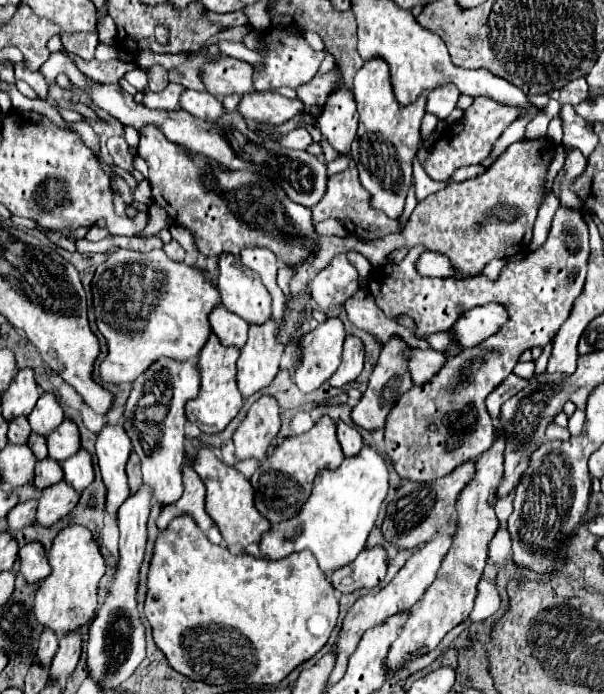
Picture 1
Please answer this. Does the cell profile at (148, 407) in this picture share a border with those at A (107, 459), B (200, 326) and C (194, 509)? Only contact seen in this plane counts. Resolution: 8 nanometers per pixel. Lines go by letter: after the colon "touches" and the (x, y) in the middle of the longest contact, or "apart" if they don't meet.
A: touches (129, 438)
B: touches (160, 358)
C: touches (181, 480)

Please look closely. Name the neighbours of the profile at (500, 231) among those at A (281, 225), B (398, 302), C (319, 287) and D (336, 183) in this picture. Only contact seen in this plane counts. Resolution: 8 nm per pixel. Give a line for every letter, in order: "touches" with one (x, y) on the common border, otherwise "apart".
A: touches (314, 248)
B: touches (418, 245)
C: touches (331, 260)
D: touches (374, 238)

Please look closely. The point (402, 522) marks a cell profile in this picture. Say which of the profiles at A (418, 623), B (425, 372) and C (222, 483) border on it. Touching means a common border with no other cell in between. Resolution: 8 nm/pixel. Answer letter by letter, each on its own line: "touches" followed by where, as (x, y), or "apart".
A: touches (463, 488)
B: apart
C: apart

